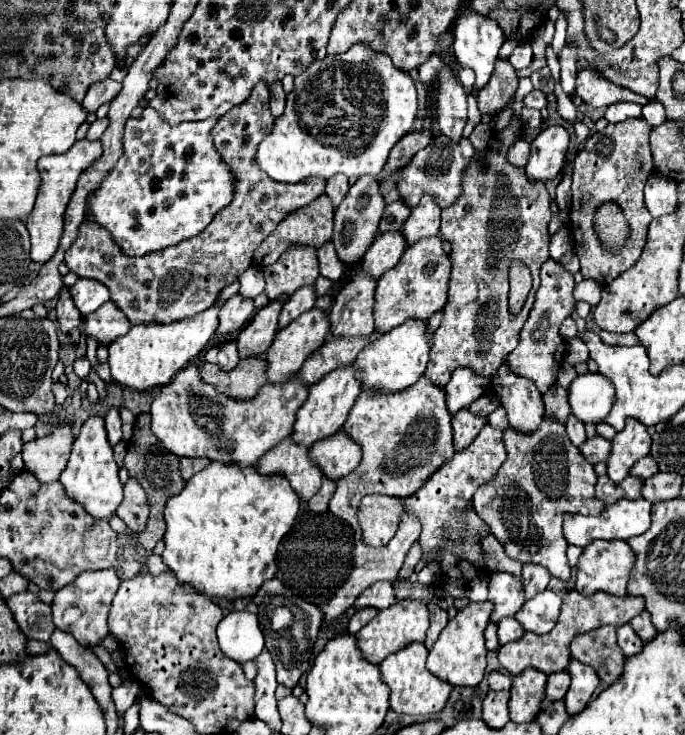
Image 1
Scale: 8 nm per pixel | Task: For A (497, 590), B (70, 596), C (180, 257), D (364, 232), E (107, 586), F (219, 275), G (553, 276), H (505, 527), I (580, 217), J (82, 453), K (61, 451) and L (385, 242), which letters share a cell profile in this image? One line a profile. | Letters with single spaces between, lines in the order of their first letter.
A
B E
C F
D
G
H
I
J
K
L

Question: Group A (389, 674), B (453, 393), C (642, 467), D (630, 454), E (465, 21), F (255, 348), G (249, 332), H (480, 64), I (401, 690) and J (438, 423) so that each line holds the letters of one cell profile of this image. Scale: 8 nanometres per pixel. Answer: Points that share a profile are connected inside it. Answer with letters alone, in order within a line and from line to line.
A I
B
C
D
E H
F G
J

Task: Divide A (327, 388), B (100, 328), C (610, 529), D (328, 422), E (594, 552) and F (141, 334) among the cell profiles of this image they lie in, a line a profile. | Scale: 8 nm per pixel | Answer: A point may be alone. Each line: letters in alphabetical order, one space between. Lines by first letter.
A D
B
C
E
F

